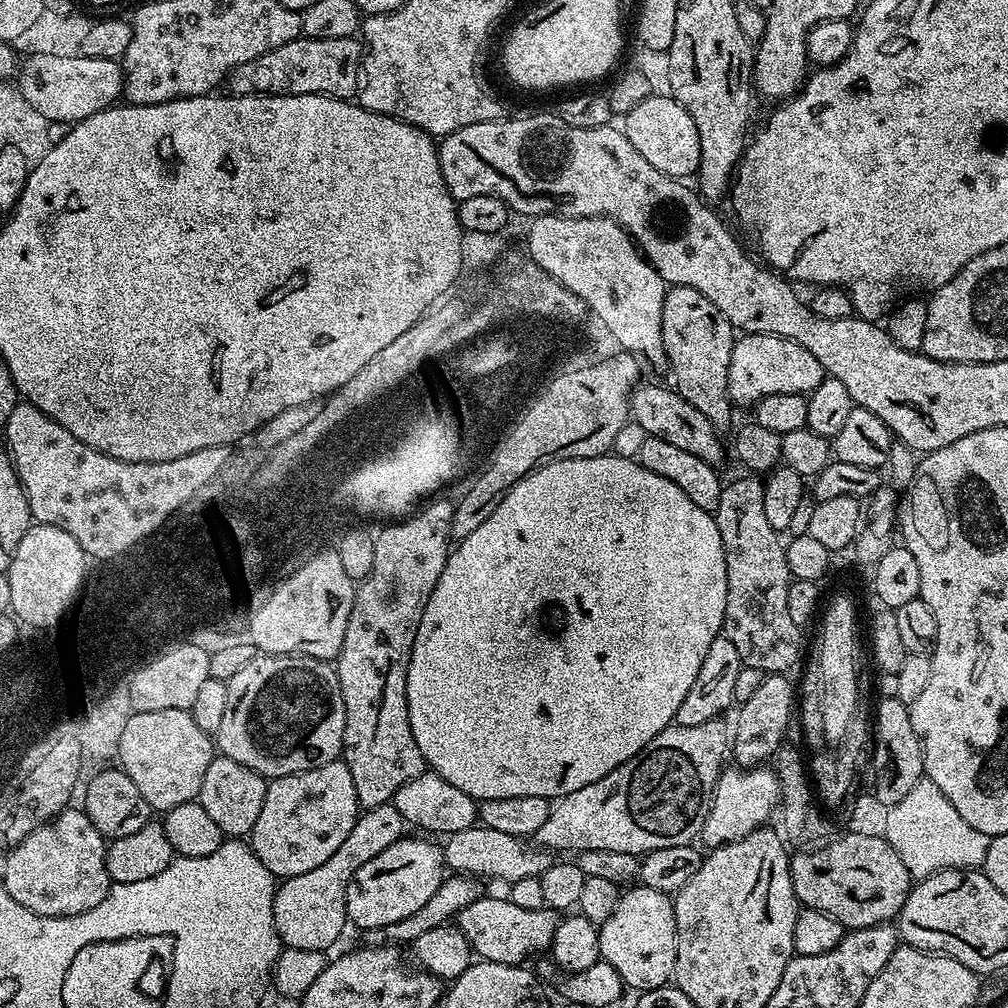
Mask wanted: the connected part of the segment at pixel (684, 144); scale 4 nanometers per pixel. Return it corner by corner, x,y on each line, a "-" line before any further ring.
651,94
622,116
624,136
662,174
677,178
688,178
700,167
700,139
698,129
694,127
694,118
682,110
682,106
670,94

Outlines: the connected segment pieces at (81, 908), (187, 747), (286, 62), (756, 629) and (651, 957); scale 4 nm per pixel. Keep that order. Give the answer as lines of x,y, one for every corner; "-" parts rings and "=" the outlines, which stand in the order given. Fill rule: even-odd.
69,806
30,834
11,852
3,857
2,882
12,898
22,906
34,910
39,916
73,916
94,910
106,898
112,879
106,868
106,837
90,822
90,818
76,806
=
150,710
149,712
134,712
126,730
122,733
118,755
119,767
138,786
142,798
157,813
168,812
174,806
182,806
182,802
196,800
202,790
202,778
206,778
206,766
210,766
214,755
214,740
207,732
194,722
191,711
188,710
=
301,35
299,40
286,42
286,46
278,46
249,64
238,66
228,75
226,88
234,96
333,96
335,100
351,101
361,76
359,39
347,36
315,40
-
348,88
352,88
352,92
=
756,474
743,475
724,484
722,498
718,498
718,510
714,514
726,558
726,614
722,634
734,642
743,667
762,670
766,674
784,674
789,671
787,668
794,667
800,660
802,630
790,619
790,609
786,606
786,590
793,579
790,566
786,566
781,533
770,526
766,510
762,507
764,480
=
643,886
635,887
621,895
620,901
614,906
612,915
598,926
600,934
598,946
600,947
600,959
614,966
614,970
618,970
625,989
632,991
633,988
633,993
639,994
665,987
673,979
674,962
678,958
678,930
674,918
676,905
669,893
650,890

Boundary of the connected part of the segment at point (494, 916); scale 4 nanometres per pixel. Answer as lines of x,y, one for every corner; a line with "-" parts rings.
488,894
480,895
466,910
454,917
455,927
466,934
473,953
480,960
489,960
495,964
525,963
527,956
535,952
547,953
552,947
554,930
560,925
561,917
553,909
545,906
538,910
525,910
523,906
514,906
506,898
495,900

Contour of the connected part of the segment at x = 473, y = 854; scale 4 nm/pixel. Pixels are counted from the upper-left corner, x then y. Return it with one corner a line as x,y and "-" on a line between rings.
473,826
458,830
447,837
448,845
443,845
444,863
453,873
462,876
501,876
509,885
527,876
540,876
554,862
553,853
539,847
528,848
527,839
501,834
483,826

